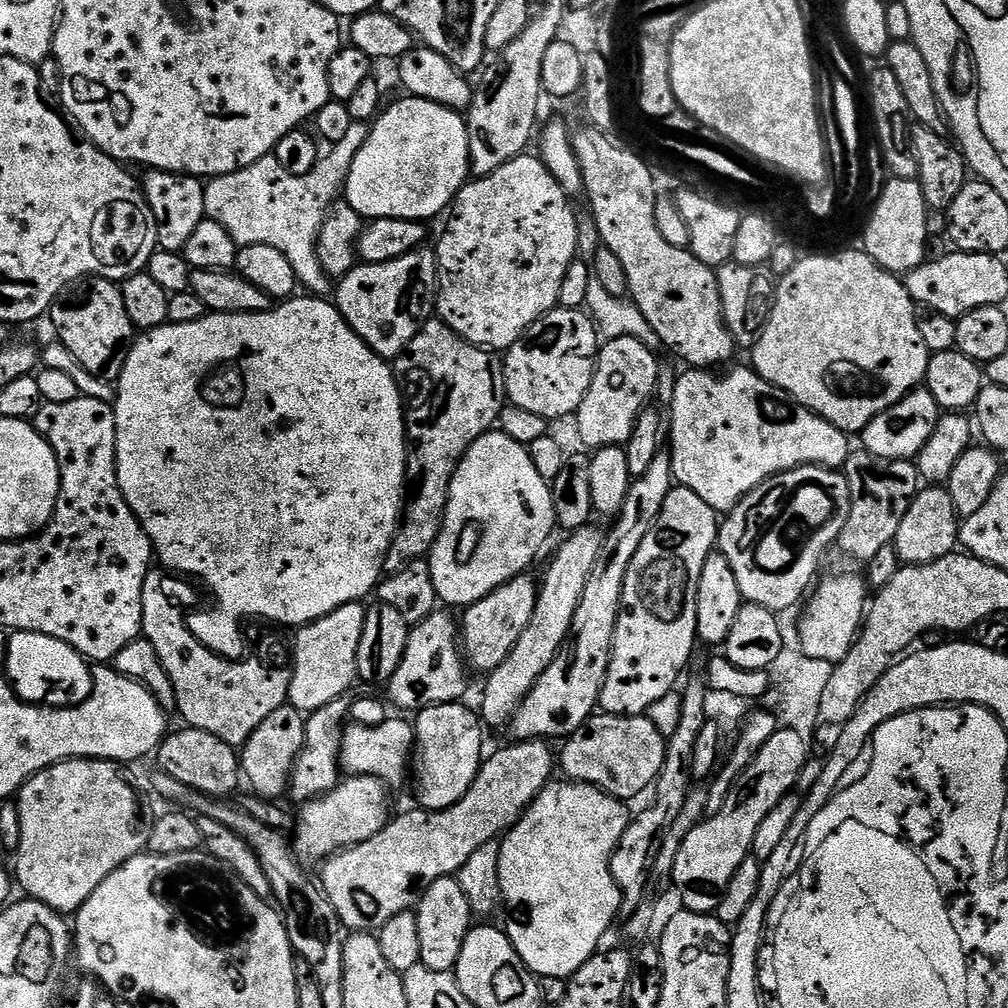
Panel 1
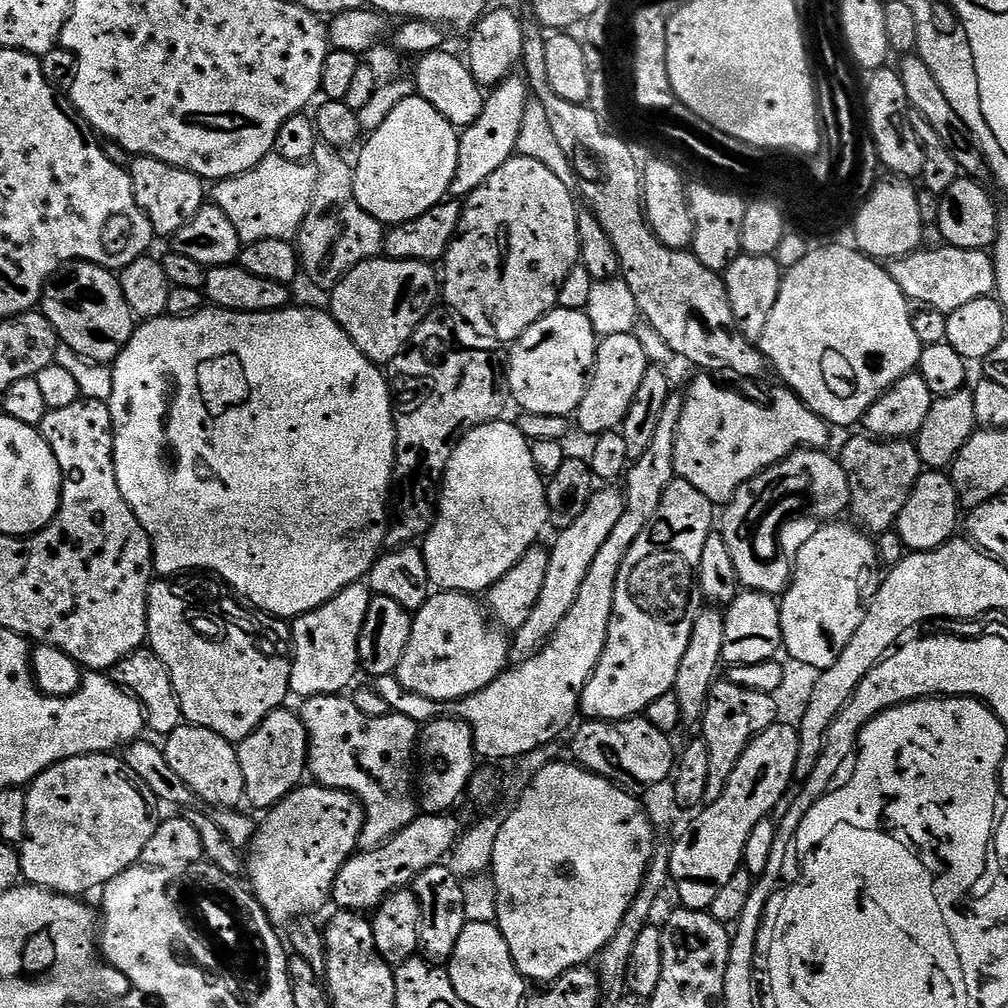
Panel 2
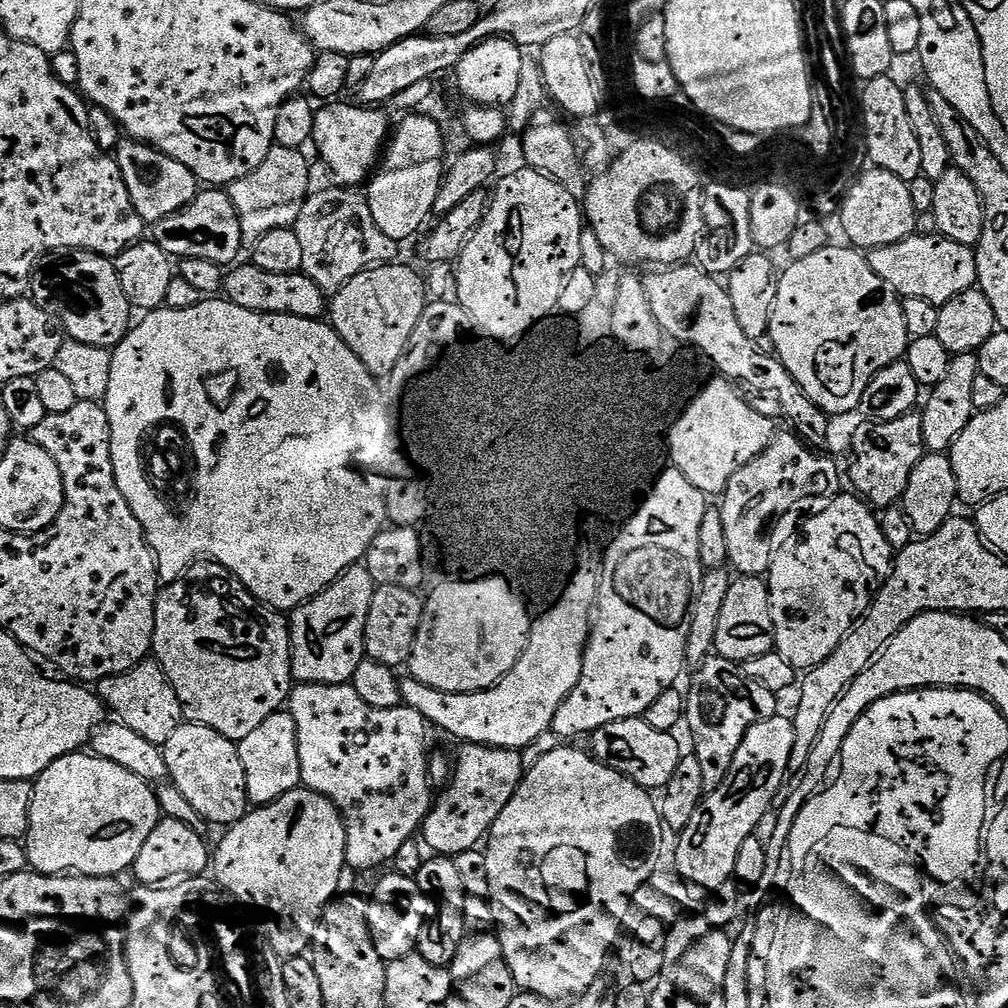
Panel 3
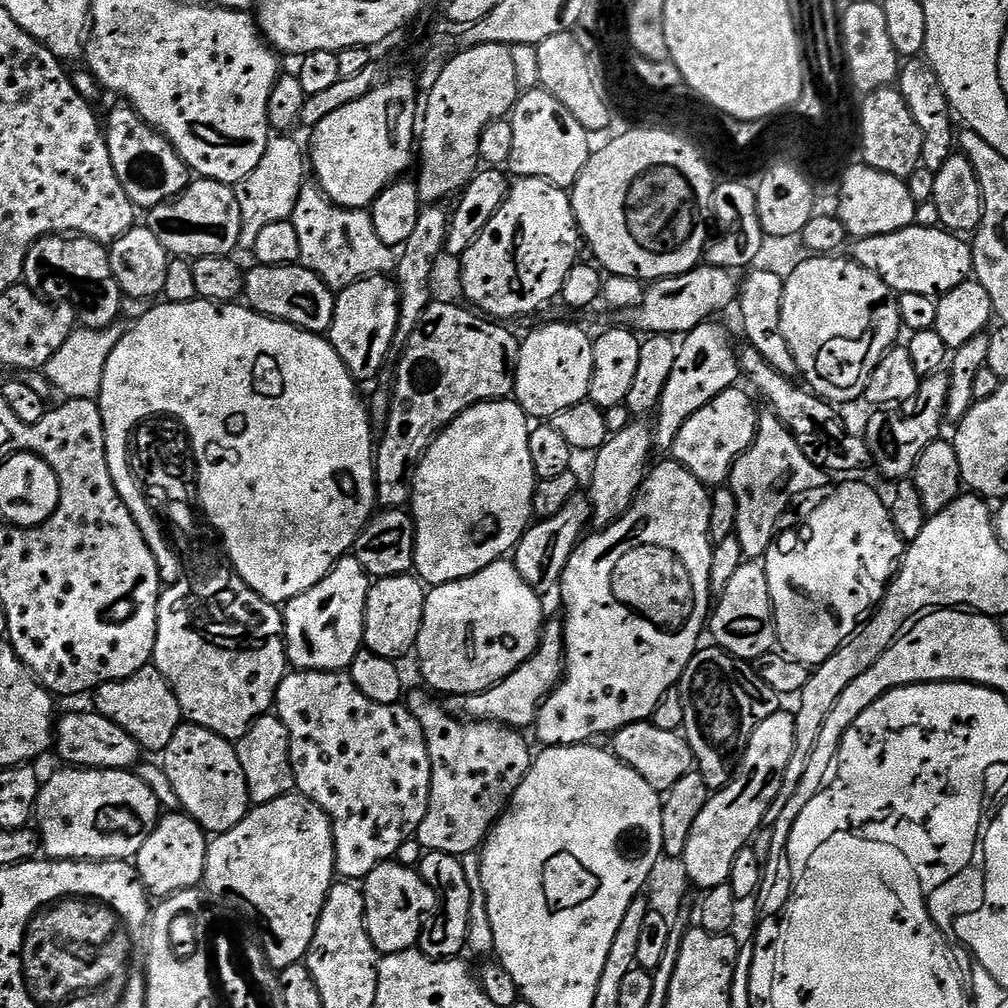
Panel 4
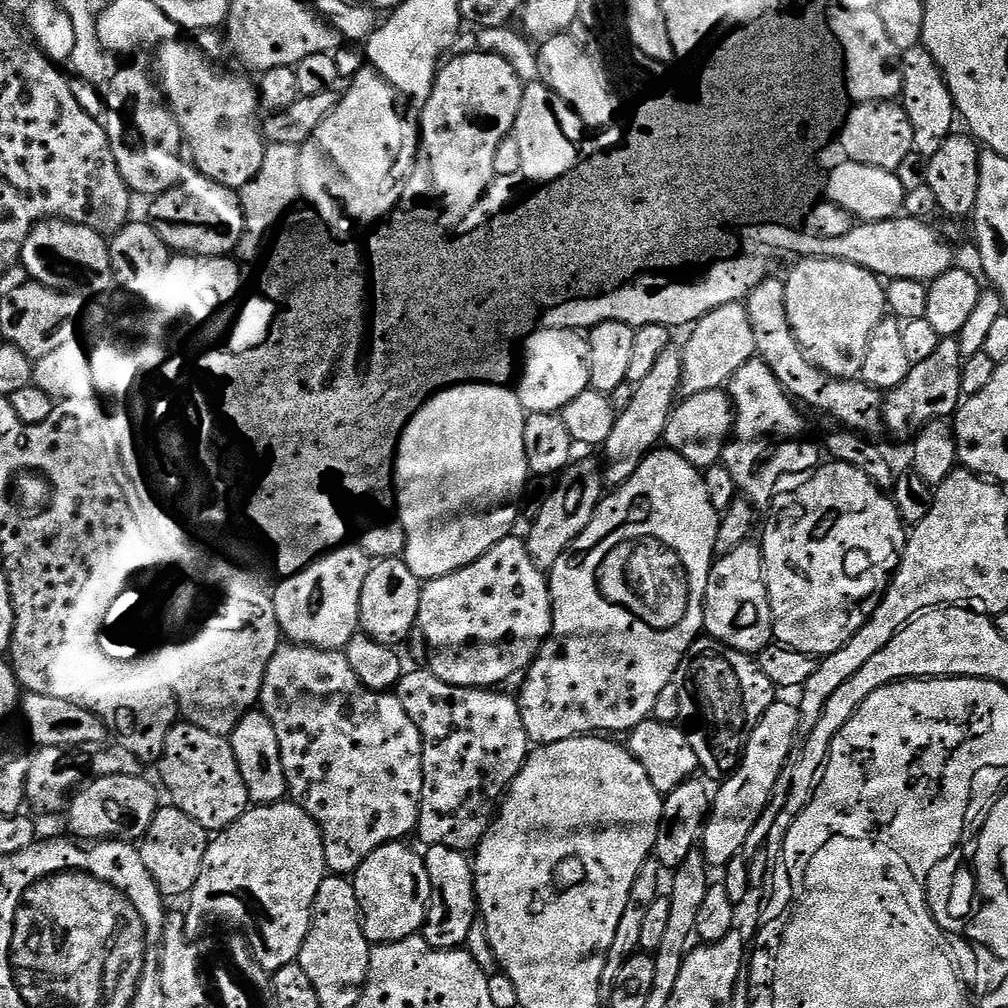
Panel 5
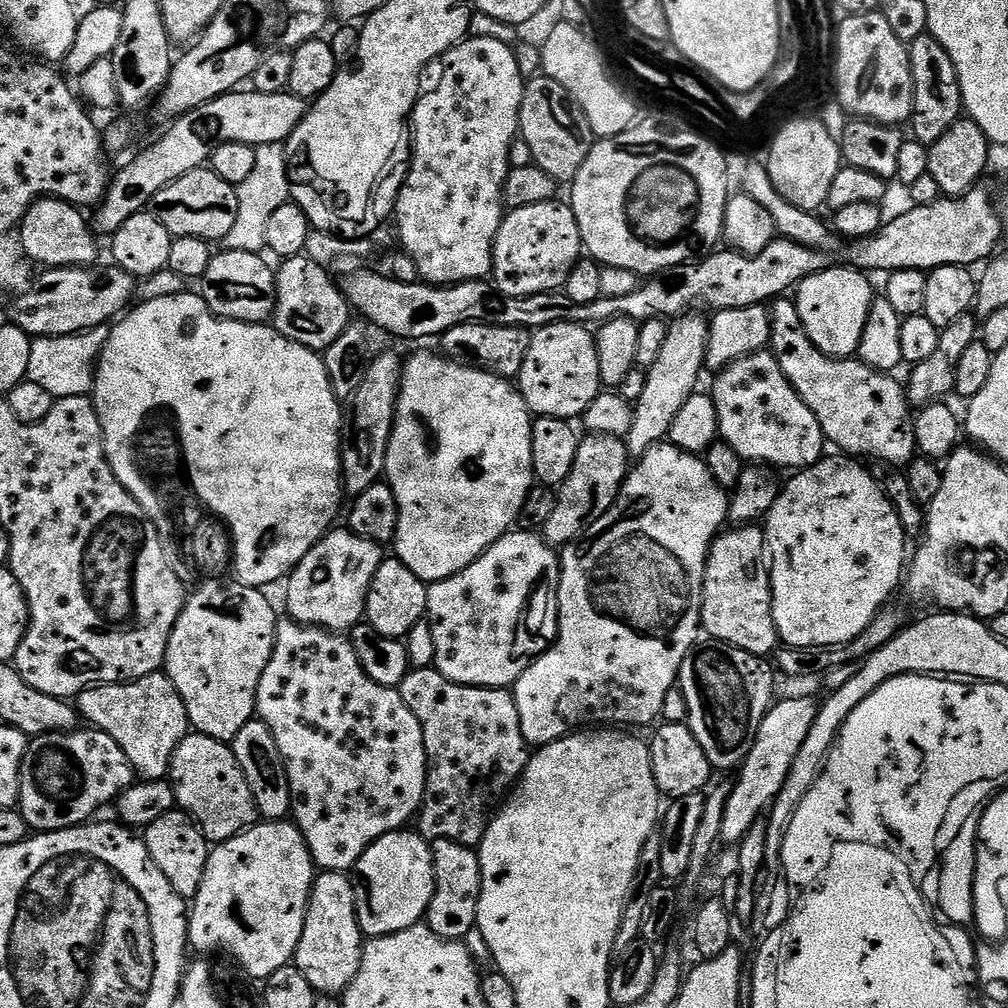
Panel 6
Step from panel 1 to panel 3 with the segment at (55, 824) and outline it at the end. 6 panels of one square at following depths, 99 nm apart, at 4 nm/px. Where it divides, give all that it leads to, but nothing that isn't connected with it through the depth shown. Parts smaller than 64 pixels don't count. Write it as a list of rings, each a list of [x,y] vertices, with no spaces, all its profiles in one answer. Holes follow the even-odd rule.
[[[87,751],[58,758],[32,785],[26,851],[31,871],[44,876],[119,877],[135,865],[138,853],[162,818],[153,785]]]

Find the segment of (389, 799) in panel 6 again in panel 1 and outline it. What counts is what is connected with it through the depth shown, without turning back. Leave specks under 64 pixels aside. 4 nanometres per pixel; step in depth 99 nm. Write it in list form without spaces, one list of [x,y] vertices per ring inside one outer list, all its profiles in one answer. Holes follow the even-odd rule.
[[[389,718],[378,726],[349,723],[340,743],[340,767],[348,776],[373,776],[389,789],[400,788],[410,776],[416,730],[411,719]]]

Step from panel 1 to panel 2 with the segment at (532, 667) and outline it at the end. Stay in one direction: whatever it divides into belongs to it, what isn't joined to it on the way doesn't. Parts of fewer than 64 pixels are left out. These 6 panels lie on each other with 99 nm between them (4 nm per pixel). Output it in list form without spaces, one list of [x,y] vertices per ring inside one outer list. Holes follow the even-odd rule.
[[[597,489],[593,491],[586,509],[582,510],[582,518],[577,518],[571,526],[559,529],[556,545],[546,558],[550,567],[546,570],[546,586],[542,586],[542,594],[538,594],[538,602],[534,602],[534,610],[530,610],[530,618],[521,628],[515,629],[510,640],[510,656],[513,661],[529,660],[543,648],[544,643],[558,630],[562,618],[574,606],[574,598],[578,598],[578,590],[590,570],[590,562],[594,562],[594,554],[602,550],[602,542],[610,538],[610,530],[614,530],[618,518],[622,518],[625,510],[624,496],[621,491]]]

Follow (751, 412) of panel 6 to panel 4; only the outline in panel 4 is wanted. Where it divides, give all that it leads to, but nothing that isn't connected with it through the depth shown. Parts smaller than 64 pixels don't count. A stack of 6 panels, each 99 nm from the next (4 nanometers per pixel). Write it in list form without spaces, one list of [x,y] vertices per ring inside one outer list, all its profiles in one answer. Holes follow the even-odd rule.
[[[771,410],[761,411],[756,421],[754,442],[734,462],[730,477],[730,487],[738,502],[734,535],[738,538],[745,557],[752,562],[763,558],[777,531],[776,522],[787,510],[788,503],[803,492],[816,492],[824,487],[827,489],[828,480],[829,473],[823,472],[814,466],[814,462],[810,462],[810,458],[806,458],[800,449],[800,443],[788,433],[787,426]]]

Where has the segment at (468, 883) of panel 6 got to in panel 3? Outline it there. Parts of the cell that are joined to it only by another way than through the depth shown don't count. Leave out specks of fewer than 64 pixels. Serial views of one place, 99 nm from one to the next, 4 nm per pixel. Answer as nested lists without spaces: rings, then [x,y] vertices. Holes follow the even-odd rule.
[[[433,855],[417,872],[414,872],[414,879],[417,886],[432,900],[434,915],[429,923],[424,925],[418,945],[418,955],[426,958],[439,968],[448,968],[452,963],[454,954],[458,954],[458,946],[462,946],[466,935],[464,926],[463,907],[466,906],[468,896],[463,888],[462,877],[458,874],[458,867],[455,859],[450,856]]]

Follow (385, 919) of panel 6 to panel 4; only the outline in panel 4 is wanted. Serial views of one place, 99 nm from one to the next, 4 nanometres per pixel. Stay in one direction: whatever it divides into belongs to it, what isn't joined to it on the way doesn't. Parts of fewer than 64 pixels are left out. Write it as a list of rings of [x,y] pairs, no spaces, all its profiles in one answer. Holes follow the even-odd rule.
[[[396,863],[380,864],[362,881],[366,930],[377,953],[384,956],[416,948],[426,921],[438,908],[434,890],[421,878],[419,871],[415,867],[407,868],[404,864]]]

